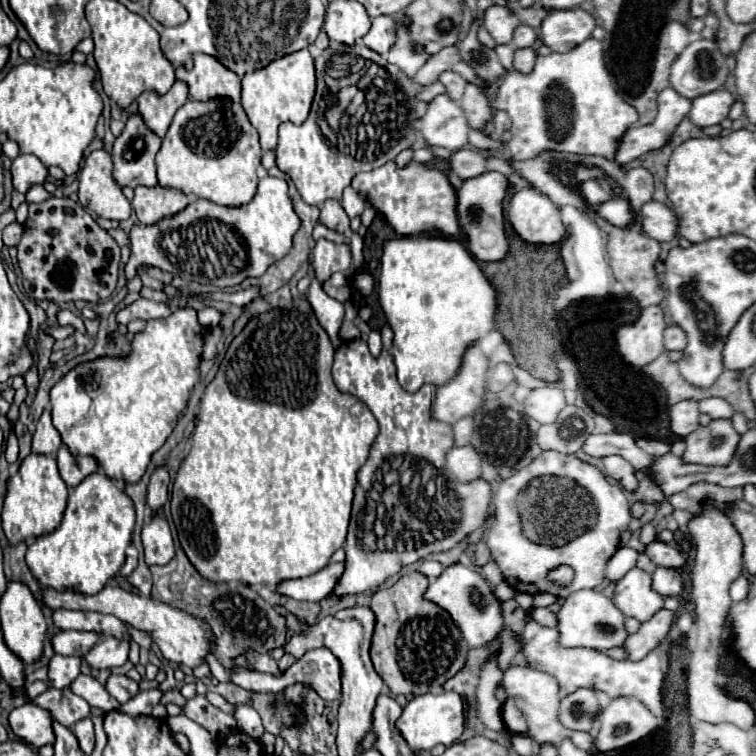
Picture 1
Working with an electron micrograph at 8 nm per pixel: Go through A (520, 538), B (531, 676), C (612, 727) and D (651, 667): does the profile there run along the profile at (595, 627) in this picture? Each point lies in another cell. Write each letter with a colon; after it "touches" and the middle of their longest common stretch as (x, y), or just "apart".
A: touches (583, 588)
B: apart
C: apart
D: touches (574, 647)

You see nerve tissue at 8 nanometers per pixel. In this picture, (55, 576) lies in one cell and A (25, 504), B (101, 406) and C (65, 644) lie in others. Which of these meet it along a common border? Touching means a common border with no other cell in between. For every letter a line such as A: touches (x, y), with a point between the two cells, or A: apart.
A: touches (60, 521)
B: touches (108, 477)
C: apart

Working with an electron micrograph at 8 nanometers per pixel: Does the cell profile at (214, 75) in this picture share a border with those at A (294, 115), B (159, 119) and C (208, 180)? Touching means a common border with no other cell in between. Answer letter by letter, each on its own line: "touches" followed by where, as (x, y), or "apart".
A: touches (241, 89)
B: touches (185, 85)
C: touches (215, 98)

